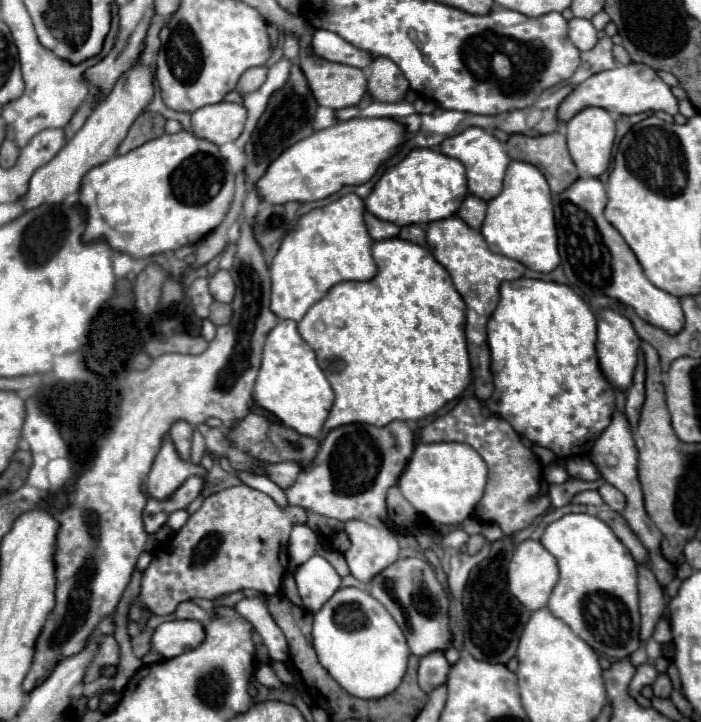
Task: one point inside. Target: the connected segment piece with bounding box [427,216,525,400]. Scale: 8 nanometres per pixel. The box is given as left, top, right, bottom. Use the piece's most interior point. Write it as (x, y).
(477, 272)

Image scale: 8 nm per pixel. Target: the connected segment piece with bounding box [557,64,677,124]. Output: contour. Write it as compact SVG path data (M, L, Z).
M631 64L631 66L617 66L613 70L605 70L593 74L585 82L581 82L557 108L557 120L567 124L577 112L583 108L597 106L607 112L615 114L641 114L641 112L667 112L671 116L677 114L677 98L671 94L671 88L655 74L653 68L645 64Z

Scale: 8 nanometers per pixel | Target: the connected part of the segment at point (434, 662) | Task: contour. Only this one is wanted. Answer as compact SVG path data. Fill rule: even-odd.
M431 652L421 658L419 662L419 686L429 694L433 688L439 688L447 680L449 662L445 660L443 652Z

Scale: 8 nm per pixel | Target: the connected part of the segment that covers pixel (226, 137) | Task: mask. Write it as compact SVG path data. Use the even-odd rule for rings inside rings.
M219 102L193 112L193 134L217 146L237 140L243 132L247 110L235 102Z

